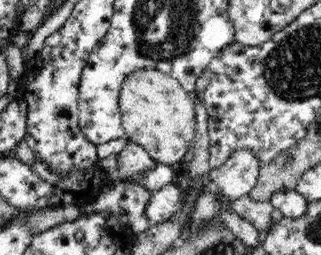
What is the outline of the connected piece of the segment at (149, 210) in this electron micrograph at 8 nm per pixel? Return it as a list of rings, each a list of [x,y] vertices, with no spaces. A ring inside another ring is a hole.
[[[170,182],[151,192],[150,201],[146,207],[146,216],[150,223],[164,223],[164,221],[170,221],[172,215],[181,213],[182,208],[186,205],[182,191],[179,186]]]

